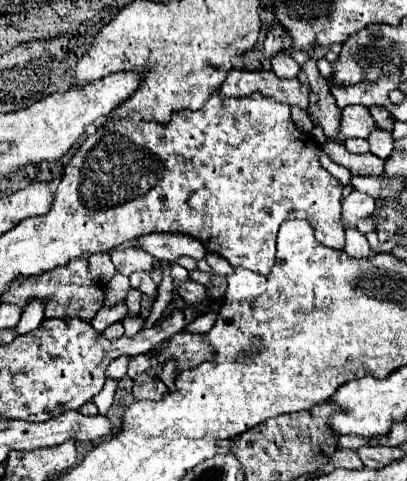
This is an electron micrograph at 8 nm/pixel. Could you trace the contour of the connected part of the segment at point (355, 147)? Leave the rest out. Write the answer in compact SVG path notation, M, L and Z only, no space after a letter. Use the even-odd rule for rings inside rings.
M348 139L346 141L346 149L350 153L368 153L370 151L370 143L368 143L368 139Z

